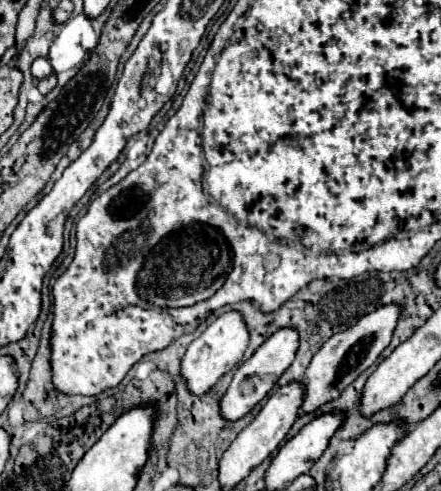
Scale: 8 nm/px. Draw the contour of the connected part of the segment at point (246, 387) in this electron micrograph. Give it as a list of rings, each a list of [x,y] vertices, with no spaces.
[[[283,327],[275,331],[271,337],[267,337],[265,343],[257,347],[257,351],[251,355],[251,359],[239,365],[227,393],[221,399],[221,415],[229,421],[235,421],[247,415],[271,391],[271,387],[279,381],[285,369],[293,363],[297,349],[299,349],[299,331],[295,327]]]

